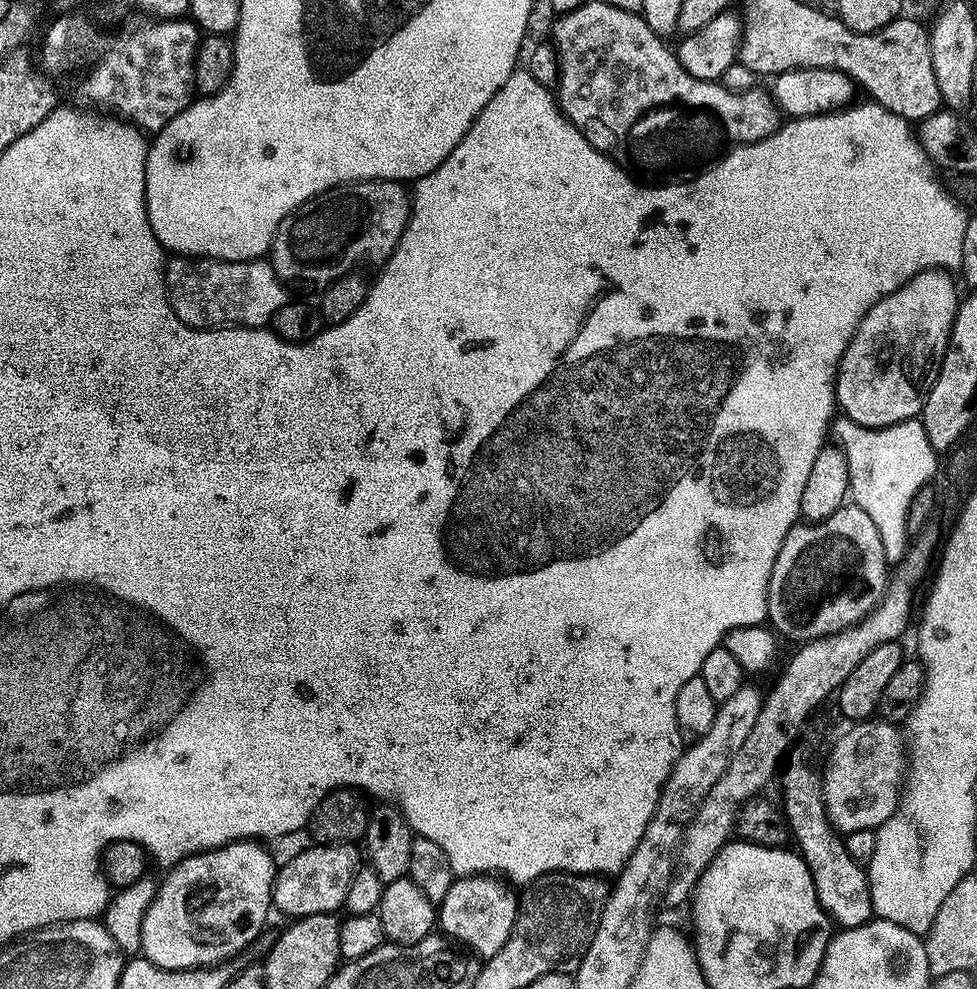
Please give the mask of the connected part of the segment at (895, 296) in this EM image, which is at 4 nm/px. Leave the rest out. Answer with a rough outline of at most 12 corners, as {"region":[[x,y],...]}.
{"region":[[947,271],[862,318],[836,365],[863,428],[917,419],[956,317]]}

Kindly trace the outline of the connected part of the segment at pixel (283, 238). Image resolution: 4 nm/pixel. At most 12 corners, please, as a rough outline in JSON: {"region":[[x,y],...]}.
{"region":[[358,180],[278,226],[270,263],[323,290],[383,265],[412,218],[398,180]]}

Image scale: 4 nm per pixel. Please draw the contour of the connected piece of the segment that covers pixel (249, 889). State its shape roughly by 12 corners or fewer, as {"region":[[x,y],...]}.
{"region":[[235,840],[167,870],[143,959],[211,968],[273,911],[277,861]]}

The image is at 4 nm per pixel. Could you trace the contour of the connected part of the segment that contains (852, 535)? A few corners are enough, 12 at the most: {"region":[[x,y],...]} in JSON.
{"region":[[854,502],[797,522],[768,583],[767,623],[795,642],[838,634],[890,579]]}

